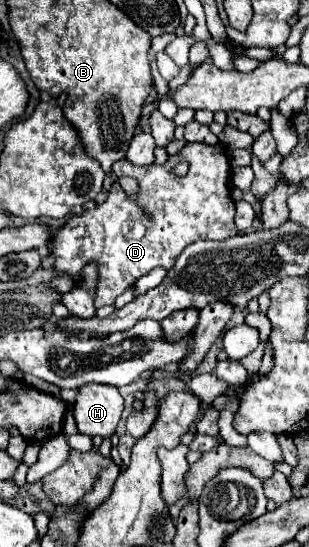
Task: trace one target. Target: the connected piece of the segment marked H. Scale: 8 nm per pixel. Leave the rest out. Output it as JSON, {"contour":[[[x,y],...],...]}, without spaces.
{"contour":[[[81,386],[73,414],[81,434],[91,438],[111,438],[123,412],[123,398],[115,386]]]}

